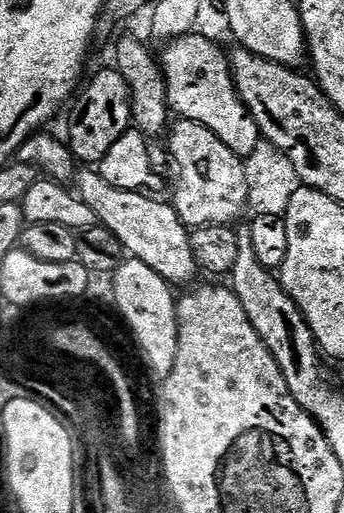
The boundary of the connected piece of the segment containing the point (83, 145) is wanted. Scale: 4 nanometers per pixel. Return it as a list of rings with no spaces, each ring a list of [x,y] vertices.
[[[114,68],[100,71],[88,82],[73,99],[75,102],[70,110],[70,127],[67,128],[65,137],[68,139],[70,151],[79,163],[97,164],[104,160],[104,156],[108,156],[112,144],[116,144],[116,140],[120,140],[120,136],[124,136],[124,132],[131,129],[130,89],[124,76],[120,76]]]

